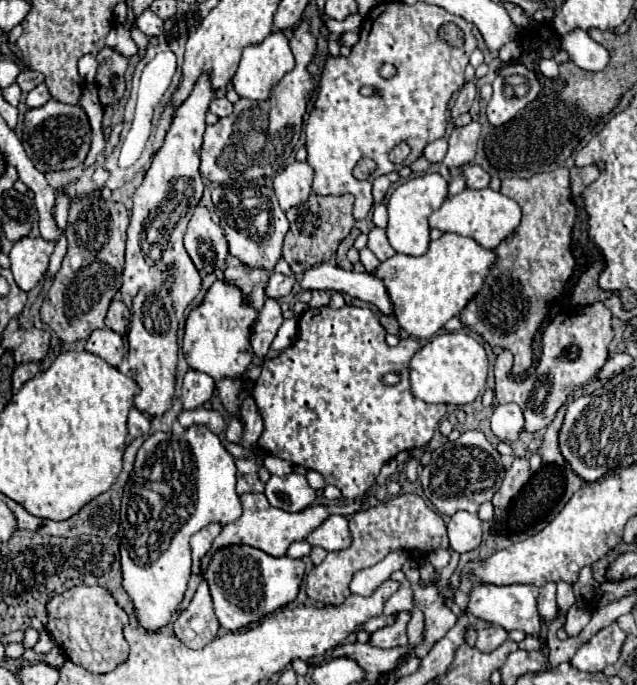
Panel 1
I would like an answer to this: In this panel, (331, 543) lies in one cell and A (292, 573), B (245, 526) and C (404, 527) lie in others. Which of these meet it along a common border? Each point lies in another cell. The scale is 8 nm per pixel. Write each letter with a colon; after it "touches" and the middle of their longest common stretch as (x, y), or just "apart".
A: apart
B: touches (317, 526)
C: touches (350, 540)

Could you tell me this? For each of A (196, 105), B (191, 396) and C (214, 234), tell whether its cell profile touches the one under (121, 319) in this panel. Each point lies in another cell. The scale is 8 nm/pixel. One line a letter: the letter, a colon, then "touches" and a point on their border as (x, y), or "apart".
A: touches (130, 315)
B: apart
C: apart

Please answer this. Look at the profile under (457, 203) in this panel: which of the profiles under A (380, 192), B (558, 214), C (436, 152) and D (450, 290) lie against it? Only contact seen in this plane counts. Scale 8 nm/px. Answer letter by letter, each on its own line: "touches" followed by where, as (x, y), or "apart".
A: apart
B: touches (520, 217)
C: apart
D: touches (472, 238)

